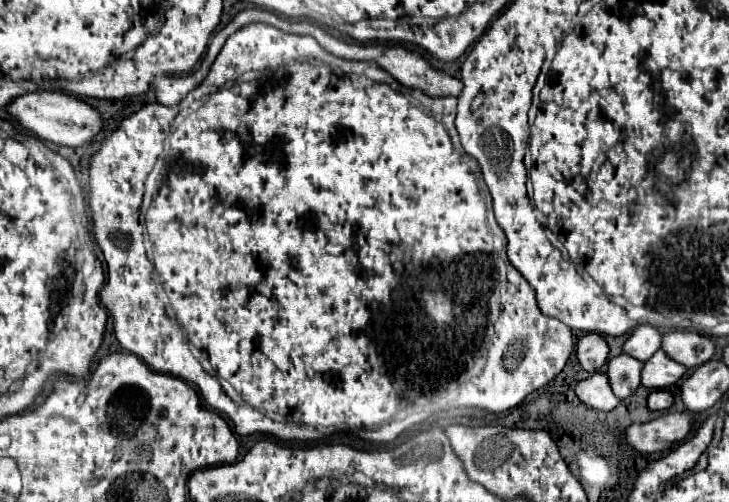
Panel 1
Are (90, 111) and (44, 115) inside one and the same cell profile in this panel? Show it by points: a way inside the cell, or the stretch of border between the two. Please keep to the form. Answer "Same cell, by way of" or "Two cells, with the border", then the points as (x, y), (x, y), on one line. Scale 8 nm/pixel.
Same cell, by way of (67, 112)

